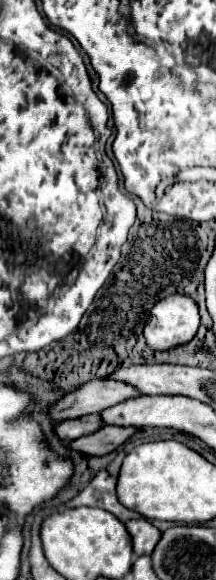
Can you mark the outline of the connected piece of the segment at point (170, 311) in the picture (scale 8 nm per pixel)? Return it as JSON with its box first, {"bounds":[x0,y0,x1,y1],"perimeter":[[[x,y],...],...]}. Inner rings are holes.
{"bounds":[144,294,200,350],"perimeter":[[[174,294],[156,302],[144,326],[144,336],[150,348],[168,350],[190,342],[198,326],[200,316],[196,302],[188,296]]]}

